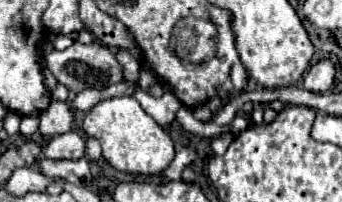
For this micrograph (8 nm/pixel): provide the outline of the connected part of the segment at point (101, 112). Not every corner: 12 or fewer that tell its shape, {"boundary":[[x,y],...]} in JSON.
{"boundary":[[132,95],[84,119],[102,157],[132,175],[160,175],[174,141]]}

